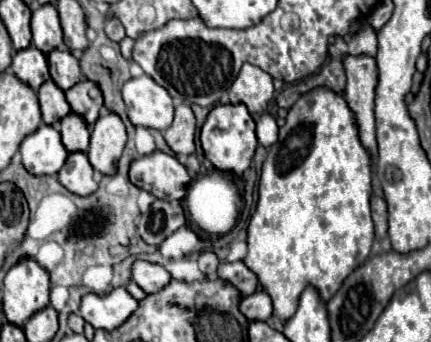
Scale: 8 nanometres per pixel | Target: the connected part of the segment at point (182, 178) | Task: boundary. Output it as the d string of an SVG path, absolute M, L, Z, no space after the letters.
M154 151L132 161L130 181L140 189L150 191L158 199L180 201L184 199L192 177L176 157L166 155L162 151Z

